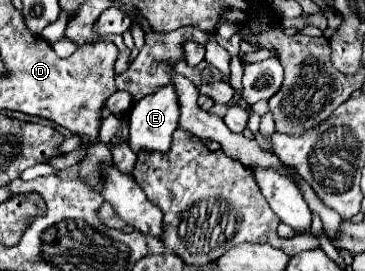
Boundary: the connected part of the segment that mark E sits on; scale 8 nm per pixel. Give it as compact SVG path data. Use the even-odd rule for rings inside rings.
M167 83L159 87L151 97L143 97L143 101L137 101L129 113L129 143L131 149L137 153L139 149L147 151L169 151L171 135L179 127L179 95L175 93L175 85Z

